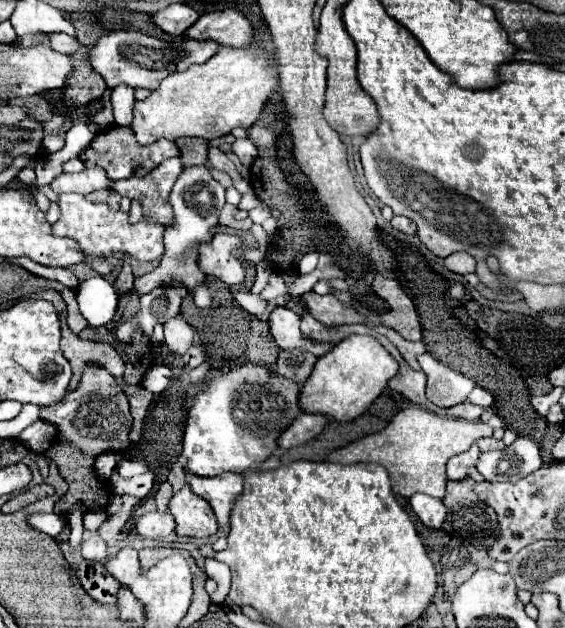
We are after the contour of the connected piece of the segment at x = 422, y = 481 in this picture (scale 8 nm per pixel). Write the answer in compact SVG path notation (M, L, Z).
M407 407L395 415L395 419L379 433L367 435L359 441L349 443L329 455L335 463L359 463L371 461L379 463L389 471L391 487L401 497L411 497L413 493L427 493L431 497L443 499L445 495L445 463L449 457L467 451L477 439L491 437L493 427L483 421L465 421L455 417L441 417L433 411L421 407Z

